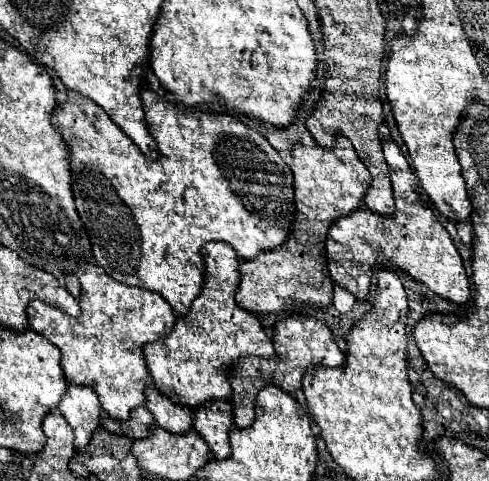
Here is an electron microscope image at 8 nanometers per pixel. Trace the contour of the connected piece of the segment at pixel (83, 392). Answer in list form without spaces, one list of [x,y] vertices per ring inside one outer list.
[[[70,385],[66,395],[62,397],[58,409],[74,431],[76,453],[84,453],[94,431],[100,427],[102,407],[100,407],[98,395],[88,387]]]

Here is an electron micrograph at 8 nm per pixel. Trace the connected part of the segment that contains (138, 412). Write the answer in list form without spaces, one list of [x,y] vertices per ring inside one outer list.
[[[136,407],[128,421],[116,421],[112,417],[102,417],[102,427],[120,435],[126,435],[130,439],[146,439],[150,437],[150,427],[154,425],[154,417],[148,413],[146,407]]]

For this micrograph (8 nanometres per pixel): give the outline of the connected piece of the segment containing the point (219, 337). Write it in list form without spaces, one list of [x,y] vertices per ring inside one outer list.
[[[226,243],[202,247],[206,263],[206,285],[190,305],[188,317],[178,317],[174,331],[164,341],[144,347],[144,357],[154,385],[176,405],[200,407],[214,399],[230,399],[230,365],[238,357],[274,357],[274,343],[262,329],[256,315],[236,305],[234,295],[240,285],[240,261]]]

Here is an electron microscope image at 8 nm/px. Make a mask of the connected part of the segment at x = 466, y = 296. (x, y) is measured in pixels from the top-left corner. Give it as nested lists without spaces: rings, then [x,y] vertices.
[[[382,137],[382,149],[394,189],[394,219],[380,217],[370,209],[360,207],[358,211],[350,213],[350,217],[340,217],[338,221],[334,221],[326,237],[328,271],[332,279],[346,291],[354,293],[356,299],[364,301],[370,295],[372,273],[384,269],[384,265],[390,263],[408,273],[412,279],[424,283],[442,299],[456,305],[466,305],[472,299],[470,283],[462,265],[462,257],[450,239],[450,233],[442,227],[428,203],[424,203],[424,197],[420,195],[424,191],[420,191],[418,179],[398,145],[392,143],[392,139]]]

